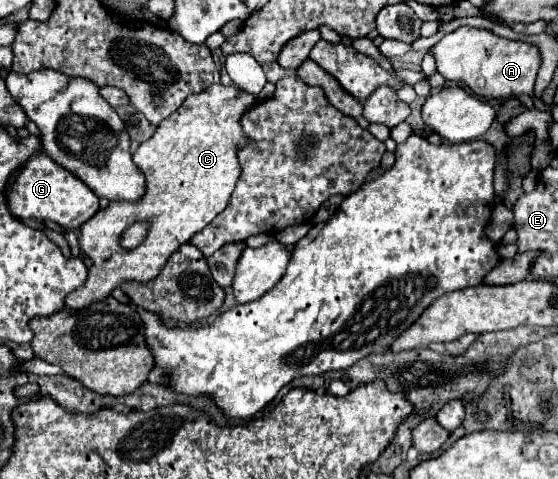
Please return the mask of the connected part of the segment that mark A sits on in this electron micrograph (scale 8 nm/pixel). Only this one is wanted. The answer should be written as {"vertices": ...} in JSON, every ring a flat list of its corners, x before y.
{"vertices":[[461,26,443,36,443,40,433,46,433,52,437,60,437,72,443,74,445,80,467,84,479,96,499,100,513,94,533,96,537,72,541,68,541,52,529,42,503,38,487,28]]}

